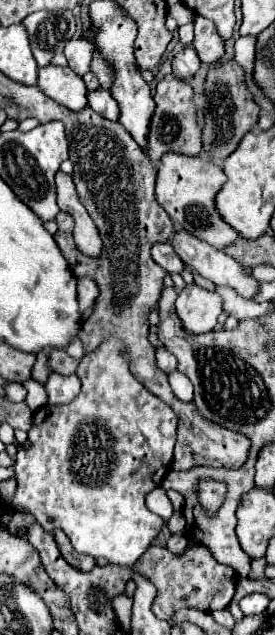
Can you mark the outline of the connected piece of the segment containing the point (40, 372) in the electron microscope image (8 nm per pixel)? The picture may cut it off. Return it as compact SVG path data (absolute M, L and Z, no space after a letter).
M39 352L39 354L37 354L37 362L35 362L35 366L33 366L33 374L31 374L31 378L37 380L39 384L45 384L45 382L47 382L47 376L49 376L47 366L43 366L43 358L47 358L47 354L45 354L45 352Z

